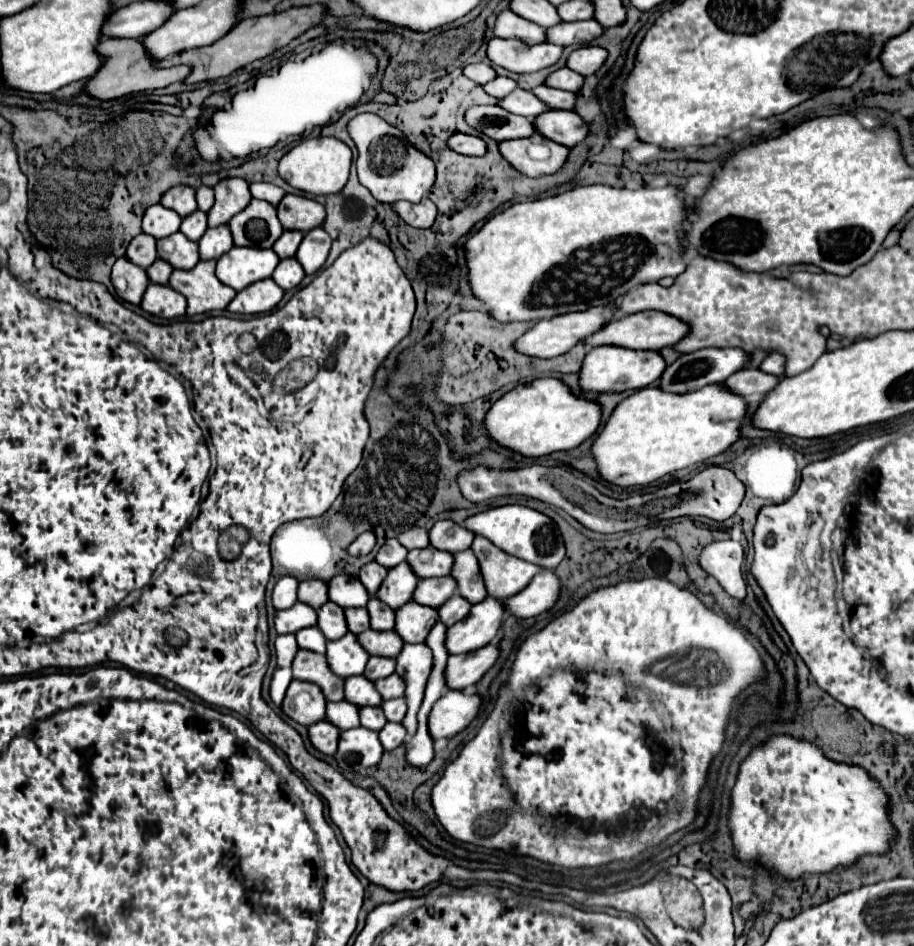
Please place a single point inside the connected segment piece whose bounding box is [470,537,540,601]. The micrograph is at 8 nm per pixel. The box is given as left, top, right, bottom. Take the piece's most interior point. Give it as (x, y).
(504, 575)

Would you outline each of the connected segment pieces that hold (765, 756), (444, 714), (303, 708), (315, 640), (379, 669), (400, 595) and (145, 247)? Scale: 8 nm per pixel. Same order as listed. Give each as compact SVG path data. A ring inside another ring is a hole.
M786 735L772 737L768 743L756 747L750 753L750 757L740 765L738 781L736 781L734 789L732 789L730 829L732 829L732 839L734 839L734 849L736 849L738 859L742 859L742 861L758 861L758 863L766 865L768 869L774 869L780 877L786 877L786 879L798 879L804 873L830 873L838 865L842 865L842 867L852 865L860 855L886 853L890 849L890 843L892 843L894 835L896 835L892 823L888 821L888 797L886 797L886 793L882 791L882 787L878 785L876 779L872 779L862 767L846 765L846 763L834 763L834 761L826 759L822 755L822 751L818 747L814 747L812 743L796 741L792 737L786 737Z
M446 691L430 711L428 731L432 739L454 737L460 733L478 713L480 697L476 693L466 695L464 691Z
M292 681L282 703L282 711L296 723L310 727L312 723L324 719L326 701L316 685L304 681Z
M308 627L308 629L298 631L296 641L298 641L300 649L308 649L308 651L314 651L314 653L326 651L326 639L324 639L324 635L320 635L318 627Z
M370 657L368 659L368 667L364 669L364 677L366 679L384 679L388 675L394 673L394 659L384 659L384 657Z
M400 563L398 567L388 571L376 597L388 607L392 607L392 611L396 611L412 599L416 585L418 585L418 577L412 573L412 569L406 563Z
M142 233L128 245L126 259L142 269L148 269L156 261L156 239Z

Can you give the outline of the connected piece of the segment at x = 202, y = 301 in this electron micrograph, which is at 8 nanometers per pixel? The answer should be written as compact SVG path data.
M200 261L190 271L174 271L170 287L186 297L186 315L202 315L210 311L224 311L234 299L236 291L226 287L214 275L216 261Z

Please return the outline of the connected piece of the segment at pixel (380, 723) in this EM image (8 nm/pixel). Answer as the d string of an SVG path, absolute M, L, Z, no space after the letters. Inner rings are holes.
M362 707L360 709L360 725L370 729L370 731L380 731L380 727L384 727L386 719L380 707Z

